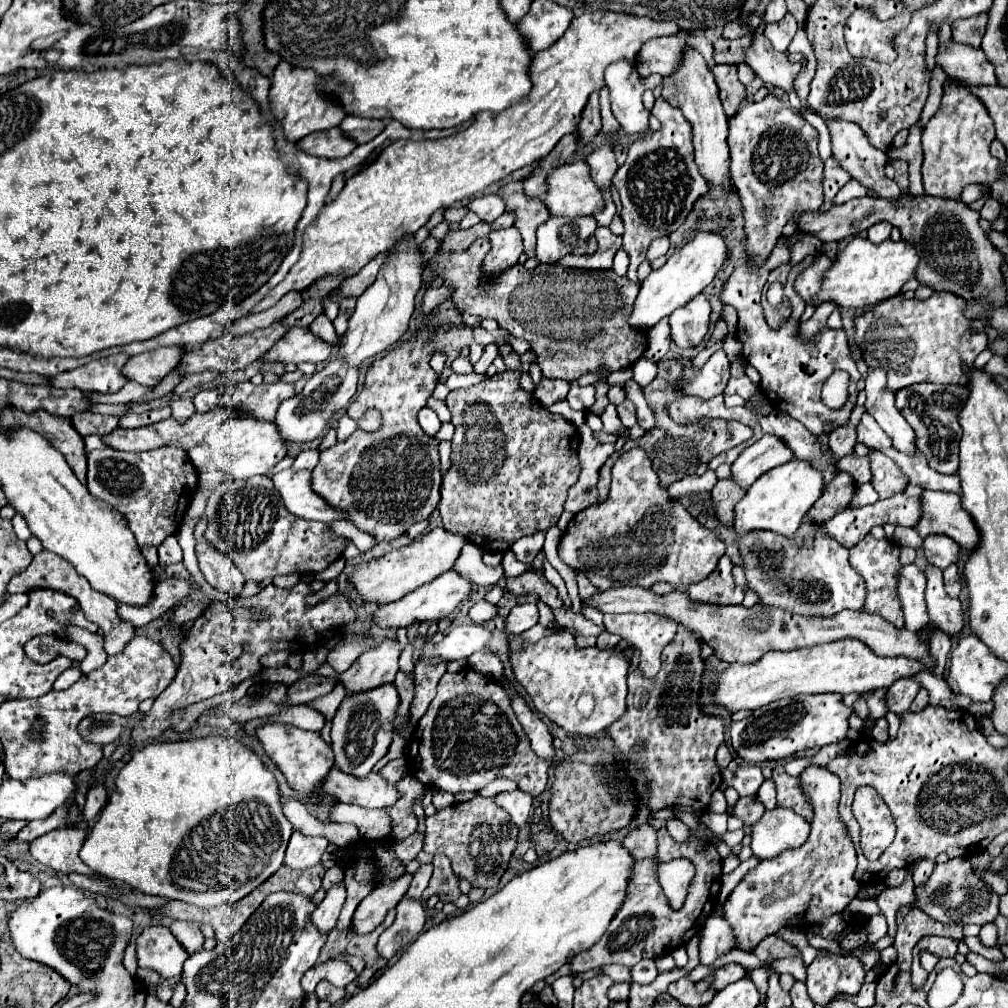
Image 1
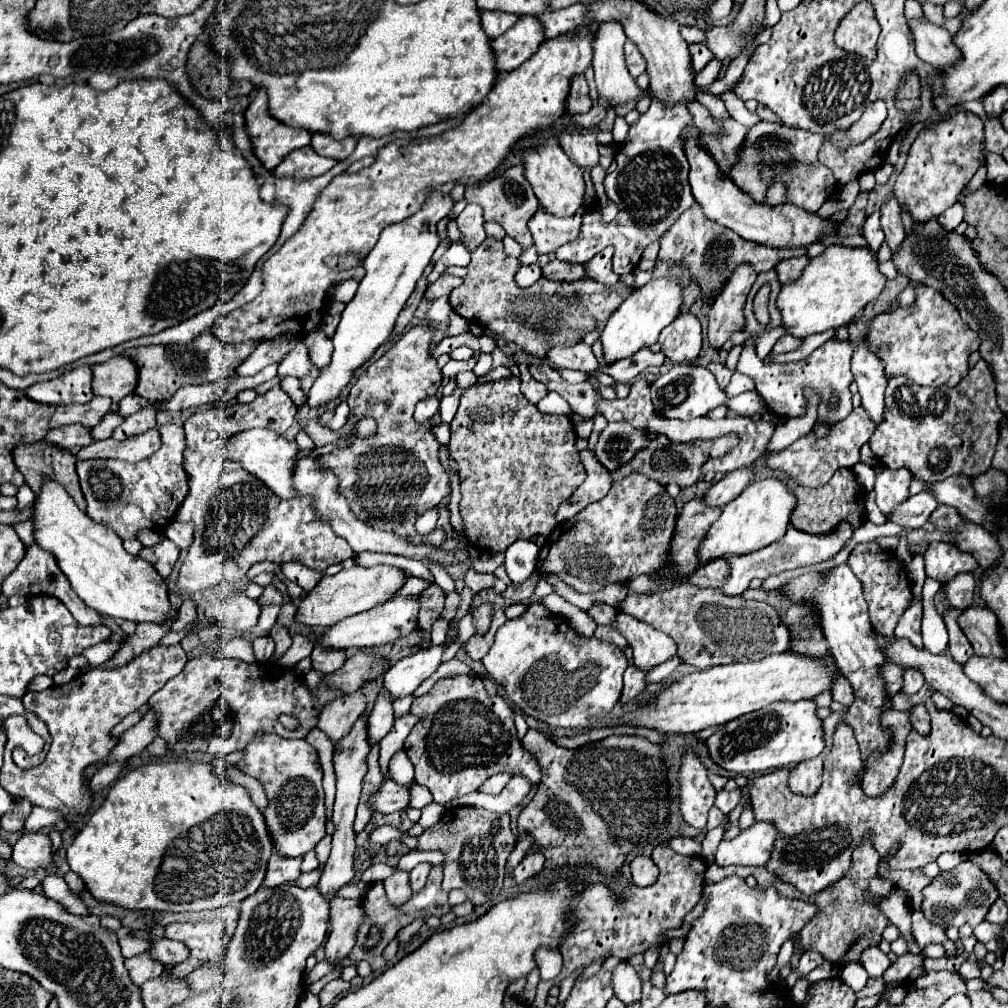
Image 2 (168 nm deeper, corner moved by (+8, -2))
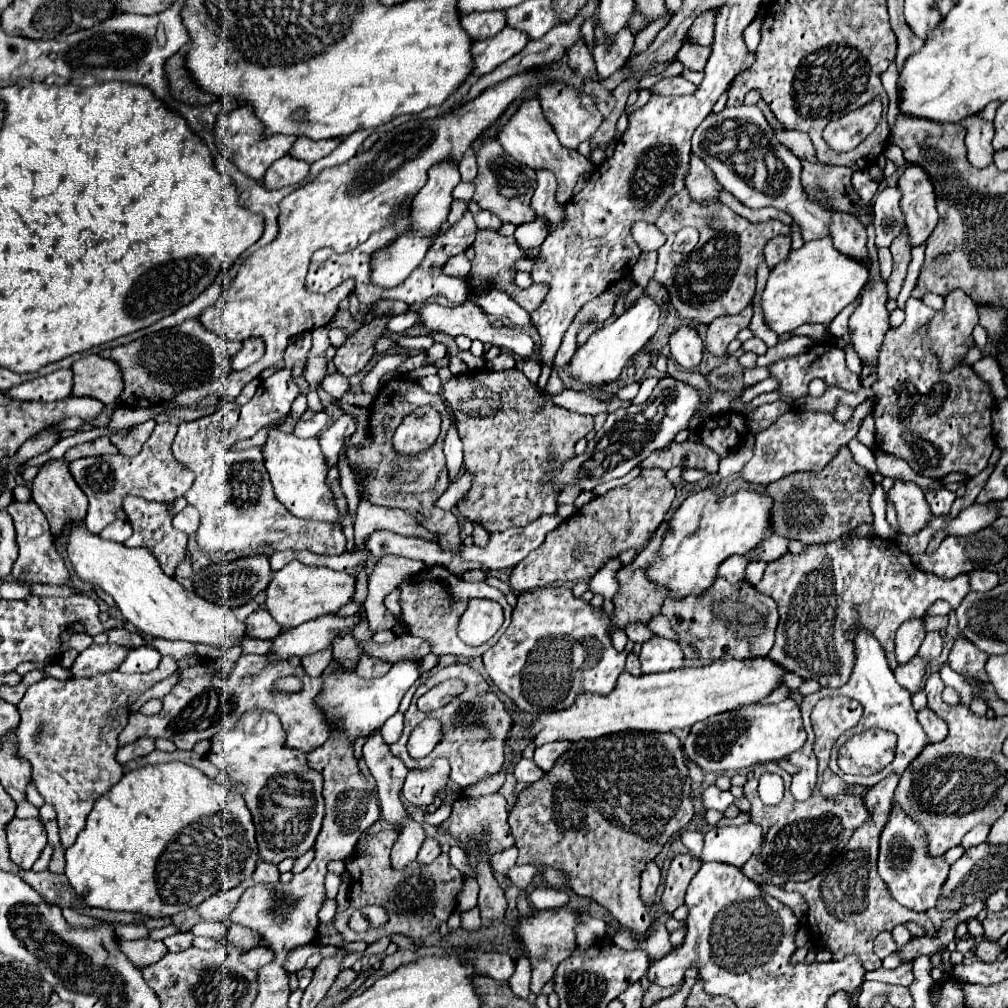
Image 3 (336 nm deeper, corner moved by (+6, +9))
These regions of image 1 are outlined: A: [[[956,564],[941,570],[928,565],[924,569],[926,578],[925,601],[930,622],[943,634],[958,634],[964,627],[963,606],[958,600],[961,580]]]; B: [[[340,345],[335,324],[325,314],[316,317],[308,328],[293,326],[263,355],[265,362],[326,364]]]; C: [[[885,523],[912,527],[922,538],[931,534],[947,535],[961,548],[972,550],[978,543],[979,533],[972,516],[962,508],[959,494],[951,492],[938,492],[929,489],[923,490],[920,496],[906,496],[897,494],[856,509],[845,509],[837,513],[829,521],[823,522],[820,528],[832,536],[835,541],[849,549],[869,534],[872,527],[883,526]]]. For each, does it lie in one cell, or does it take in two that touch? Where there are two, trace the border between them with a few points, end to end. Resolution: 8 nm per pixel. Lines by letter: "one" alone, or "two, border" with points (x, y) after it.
A: two, border (943, 570), (942, 582), (944, 590), (949, 596), (957, 599)
B: two, border (306, 328), (326, 341), (337, 345)
C: two, border (919, 496), (919, 516), (913, 527)

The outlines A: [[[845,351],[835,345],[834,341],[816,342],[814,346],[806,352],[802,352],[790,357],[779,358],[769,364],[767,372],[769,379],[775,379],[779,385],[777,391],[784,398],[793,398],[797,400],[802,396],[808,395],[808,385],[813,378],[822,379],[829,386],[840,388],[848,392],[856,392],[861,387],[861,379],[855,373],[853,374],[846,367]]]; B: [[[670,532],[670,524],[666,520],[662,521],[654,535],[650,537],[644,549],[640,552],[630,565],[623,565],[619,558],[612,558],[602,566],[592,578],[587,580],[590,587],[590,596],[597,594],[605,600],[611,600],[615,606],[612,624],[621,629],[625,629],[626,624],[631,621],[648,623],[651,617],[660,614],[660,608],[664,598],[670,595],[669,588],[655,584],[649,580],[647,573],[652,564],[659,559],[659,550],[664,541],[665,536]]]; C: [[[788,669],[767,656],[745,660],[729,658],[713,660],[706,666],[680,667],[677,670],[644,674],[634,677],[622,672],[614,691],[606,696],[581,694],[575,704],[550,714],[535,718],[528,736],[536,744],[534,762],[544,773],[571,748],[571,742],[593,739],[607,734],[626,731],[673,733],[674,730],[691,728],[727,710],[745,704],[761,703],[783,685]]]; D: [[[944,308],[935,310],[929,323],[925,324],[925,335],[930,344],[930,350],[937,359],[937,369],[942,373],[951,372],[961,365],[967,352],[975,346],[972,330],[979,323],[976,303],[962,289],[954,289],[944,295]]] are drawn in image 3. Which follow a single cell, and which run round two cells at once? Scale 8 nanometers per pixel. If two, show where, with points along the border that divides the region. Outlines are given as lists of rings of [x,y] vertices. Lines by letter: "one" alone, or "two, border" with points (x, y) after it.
A: one
B: two, border (623, 565), (616, 575), (618, 591), (611, 600)
C: two, border (570, 743), (567, 740), (555, 740), (536, 747)
D: one

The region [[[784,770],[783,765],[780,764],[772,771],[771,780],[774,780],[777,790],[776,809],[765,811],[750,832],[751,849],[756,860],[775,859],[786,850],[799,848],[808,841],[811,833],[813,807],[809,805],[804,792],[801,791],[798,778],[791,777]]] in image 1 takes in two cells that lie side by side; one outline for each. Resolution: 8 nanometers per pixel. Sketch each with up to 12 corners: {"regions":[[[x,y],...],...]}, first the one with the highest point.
{"regions":[[[774,767],[771,780],[777,806],[792,809],[811,822],[813,807],[797,777]],[[792,809],[767,810],[750,832],[754,859],[799,848],[811,822]]]}

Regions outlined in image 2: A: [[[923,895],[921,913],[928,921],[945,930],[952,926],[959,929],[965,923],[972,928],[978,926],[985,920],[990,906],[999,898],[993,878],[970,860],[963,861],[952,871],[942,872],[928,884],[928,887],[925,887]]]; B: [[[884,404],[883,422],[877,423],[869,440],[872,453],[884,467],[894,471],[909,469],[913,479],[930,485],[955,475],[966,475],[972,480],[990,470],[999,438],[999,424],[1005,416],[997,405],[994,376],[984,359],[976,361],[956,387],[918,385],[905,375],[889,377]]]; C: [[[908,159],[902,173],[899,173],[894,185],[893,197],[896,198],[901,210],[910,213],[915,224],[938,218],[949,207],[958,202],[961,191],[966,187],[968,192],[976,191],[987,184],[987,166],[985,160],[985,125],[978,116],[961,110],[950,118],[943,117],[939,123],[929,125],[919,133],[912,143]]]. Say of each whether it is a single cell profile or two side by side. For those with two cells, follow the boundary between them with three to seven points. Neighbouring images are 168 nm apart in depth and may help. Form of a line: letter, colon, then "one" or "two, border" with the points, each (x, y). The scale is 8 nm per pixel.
A: one
B: one
C: two, border (983, 160), (966, 183), (966, 186)

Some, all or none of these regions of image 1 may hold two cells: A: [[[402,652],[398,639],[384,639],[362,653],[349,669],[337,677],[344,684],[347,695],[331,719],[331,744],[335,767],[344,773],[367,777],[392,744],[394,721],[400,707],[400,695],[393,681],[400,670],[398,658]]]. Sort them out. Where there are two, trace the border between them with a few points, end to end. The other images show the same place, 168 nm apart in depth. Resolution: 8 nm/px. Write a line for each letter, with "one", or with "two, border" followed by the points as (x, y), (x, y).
A: two, border (392, 682), (386, 682), (372, 688), (367, 688), (364, 691), (347, 694)

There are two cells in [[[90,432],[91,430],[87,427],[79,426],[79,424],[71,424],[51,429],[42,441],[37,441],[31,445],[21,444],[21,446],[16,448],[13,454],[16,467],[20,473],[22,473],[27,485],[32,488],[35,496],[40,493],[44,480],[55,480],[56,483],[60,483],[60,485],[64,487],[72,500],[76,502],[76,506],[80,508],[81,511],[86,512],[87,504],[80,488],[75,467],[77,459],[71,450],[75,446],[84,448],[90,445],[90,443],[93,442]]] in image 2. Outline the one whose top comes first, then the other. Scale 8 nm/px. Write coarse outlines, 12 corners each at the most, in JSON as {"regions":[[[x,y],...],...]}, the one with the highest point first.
{"regions":[[[87,427],[51,429],[44,441],[62,450],[93,442]],[[44,440],[16,448],[17,469],[37,496],[44,480],[87,504],[71,450]]]}

